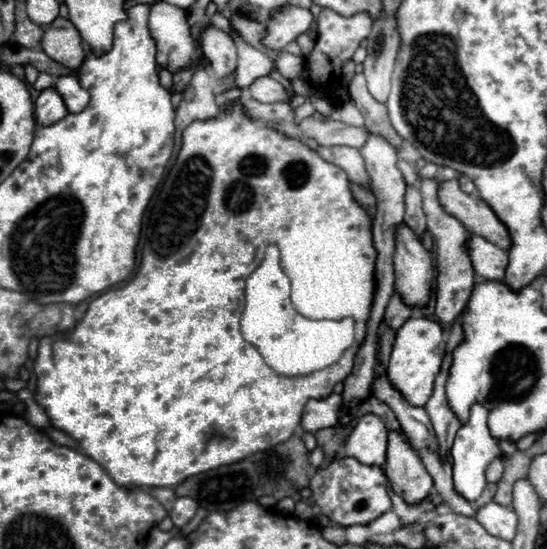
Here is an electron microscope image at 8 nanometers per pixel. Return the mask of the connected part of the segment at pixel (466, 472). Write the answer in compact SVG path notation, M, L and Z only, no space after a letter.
M474 403L470 407L470 417L468 421L460 427L460 431L456 433L454 445L450 449L450 457L452 457L452 481L456 487L456 493L462 495L464 499L468 499L470 503L476 501L480 497L480 493L486 487L486 467L500 457L500 447L498 447L498 439L492 437L490 429L488 429L488 409L482 403Z

